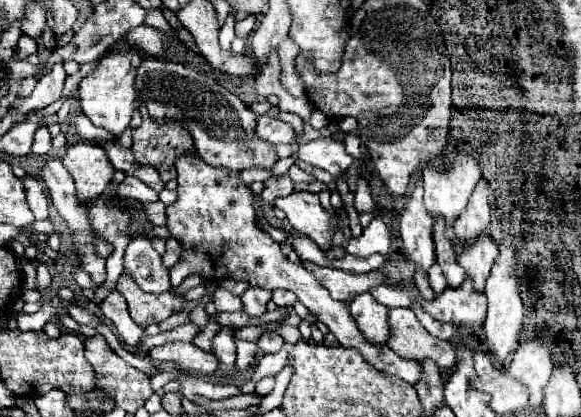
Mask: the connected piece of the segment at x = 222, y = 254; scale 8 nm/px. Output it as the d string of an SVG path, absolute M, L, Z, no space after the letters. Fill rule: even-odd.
M182 154L176 160L178 168L178 200L176 204L166 208L166 228L170 234L182 244L182 258L170 270L170 284L178 288L186 276L200 274L204 278L220 280L224 276L248 278L252 286L264 286L268 290L286 288L292 290L298 300L318 316L318 322L326 324L328 330L336 336L336 340L346 348L356 348L364 354L364 358L380 372L388 372L390 376L398 376L404 382L416 386L420 380L422 364L418 360L404 360L388 346L368 344L362 332L356 328L348 306L332 300L328 290L308 272L302 264L294 264L280 252L280 244L276 244L266 232L262 232L254 224L252 210L252 192L240 184L238 172L226 168L214 168L204 164L198 156Z

